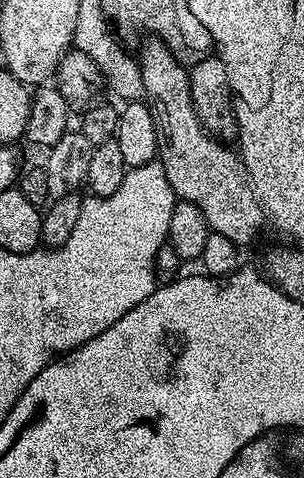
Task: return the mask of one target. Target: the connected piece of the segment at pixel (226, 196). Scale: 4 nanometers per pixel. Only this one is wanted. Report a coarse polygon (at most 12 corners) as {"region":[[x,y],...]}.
{"region":[[146,38],[139,62],[157,159],[210,232],[267,223],[240,154],[210,135],[186,64]]}

